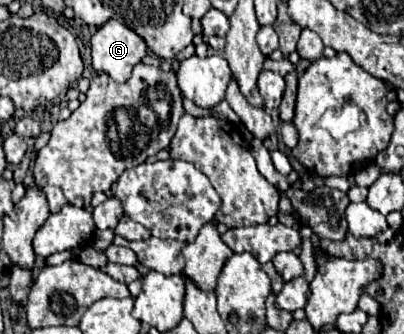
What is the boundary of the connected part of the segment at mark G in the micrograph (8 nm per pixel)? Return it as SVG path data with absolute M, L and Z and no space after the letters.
M116 19L104 23L90 41L92 67L122 83L130 79L134 65L146 57L146 43Z

